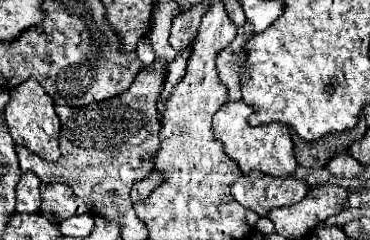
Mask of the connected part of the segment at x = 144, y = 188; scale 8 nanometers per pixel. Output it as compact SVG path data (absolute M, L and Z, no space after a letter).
M150 172L150 176L148 176L146 180L134 184L134 188L132 188L132 192L130 192L132 202L142 202L142 200L146 200L146 198L150 196L150 192L160 184L160 180L162 180L162 178L160 178L158 172Z

